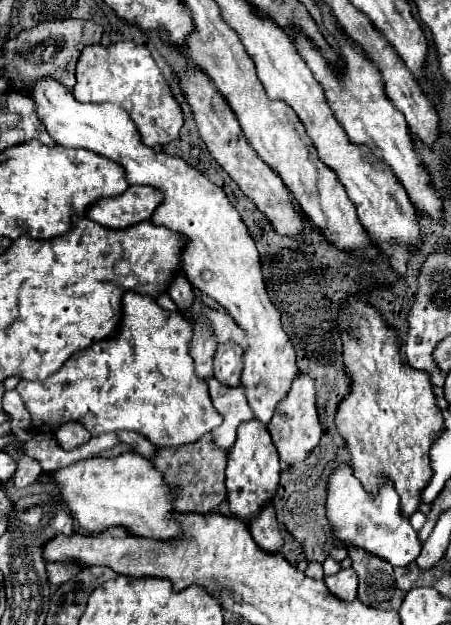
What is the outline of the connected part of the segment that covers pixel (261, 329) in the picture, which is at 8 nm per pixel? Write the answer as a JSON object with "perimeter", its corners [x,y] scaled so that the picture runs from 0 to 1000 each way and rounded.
{"perimeter":[[[91,123],[64,139],[78,181],[122,229],[184,235],[273,264],[286,296],[335,296],[361,306],[366,322],[344,334],[339,357],[366,360],[419,382],[401,405],[406,437],[446,469],[472,475],[548,536],[548,558],[534,578],[534,616],[570,674],[596,680],[614,645],[632,638],[645,610],[663,597],[645,542],[623,523],[623,507],[601,485],[579,437],[579,414],[543,357],[490,299],[468,293],[437,267],[401,251],[322,235],[286,181],[259,165],[175,165],[157,142],[118,123]]]}

